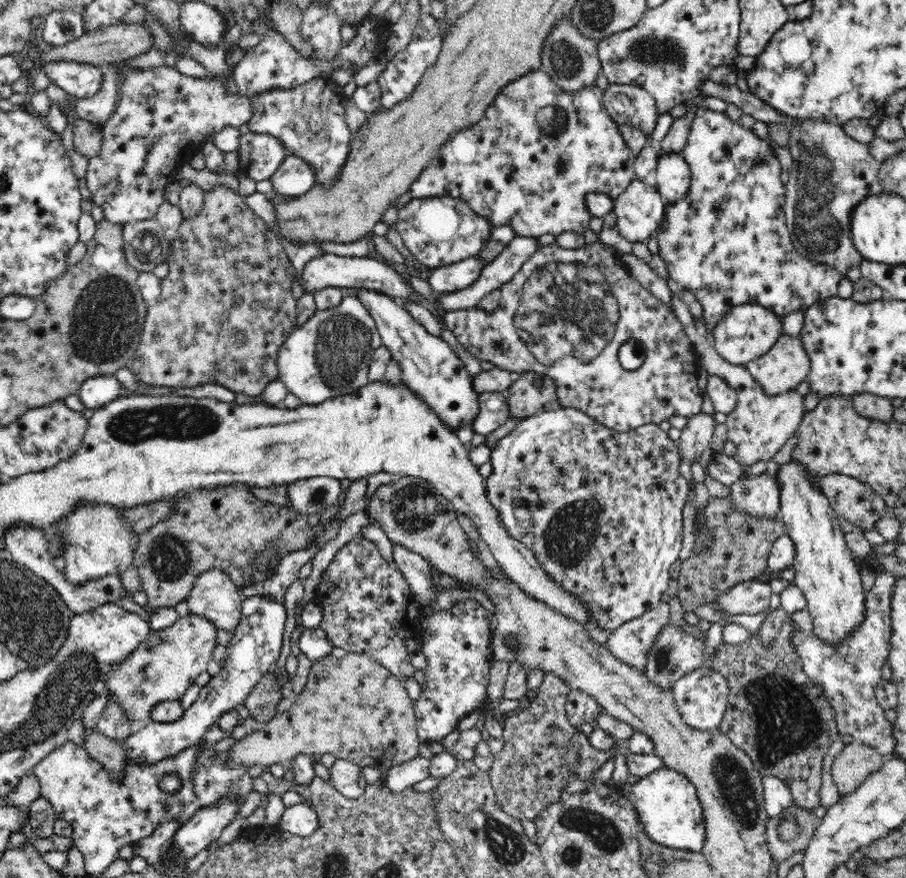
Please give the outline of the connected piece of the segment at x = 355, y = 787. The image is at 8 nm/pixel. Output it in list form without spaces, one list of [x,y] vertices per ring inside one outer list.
[[[336,759],[329,769],[330,778],[327,783],[348,799],[357,799],[362,796],[366,788],[366,779],[361,771],[362,767],[350,760]]]

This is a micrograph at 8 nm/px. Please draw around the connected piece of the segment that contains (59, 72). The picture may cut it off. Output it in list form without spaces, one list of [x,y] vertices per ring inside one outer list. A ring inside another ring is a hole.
[[[66,60],[45,62],[41,69],[52,84],[78,99],[90,98],[100,90],[104,72],[101,65]]]

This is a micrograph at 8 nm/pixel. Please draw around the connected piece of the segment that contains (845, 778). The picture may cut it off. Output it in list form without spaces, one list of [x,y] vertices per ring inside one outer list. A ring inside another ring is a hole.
[[[852,741],[838,753],[832,762],[833,783],[840,796],[854,792],[865,778],[880,770],[886,757],[878,754],[872,746]]]

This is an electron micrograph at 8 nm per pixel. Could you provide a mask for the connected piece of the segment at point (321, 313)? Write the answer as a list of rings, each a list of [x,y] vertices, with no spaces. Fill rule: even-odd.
[[[345,297],[334,308],[317,310],[303,325],[288,334],[278,350],[276,368],[278,379],[284,383],[289,394],[296,396],[303,405],[318,405],[329,399],[346,396],[368,385],[368,372],[376,348],[382,339],[375,320],[357,297]]]

